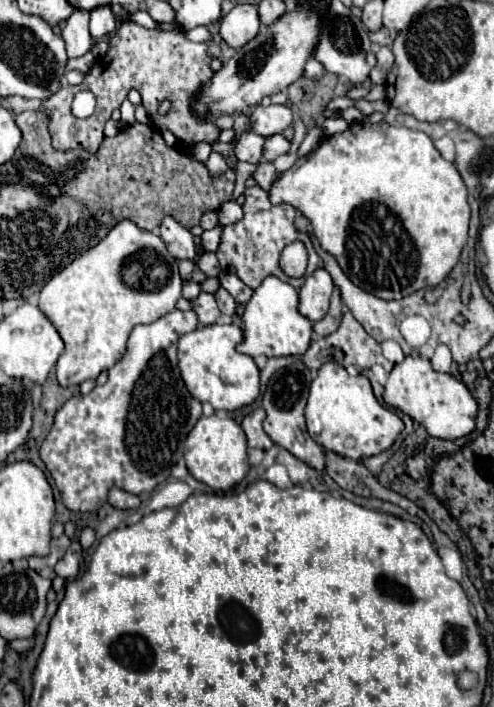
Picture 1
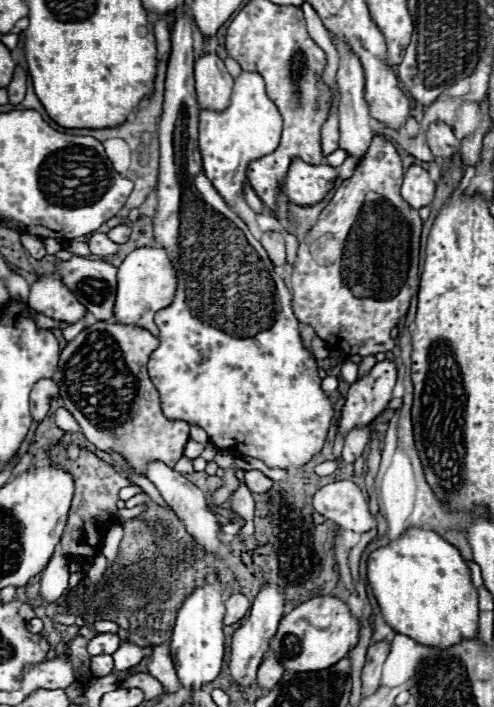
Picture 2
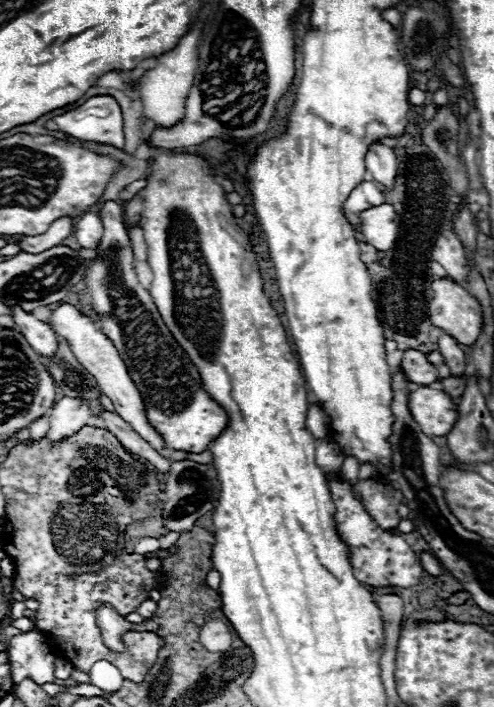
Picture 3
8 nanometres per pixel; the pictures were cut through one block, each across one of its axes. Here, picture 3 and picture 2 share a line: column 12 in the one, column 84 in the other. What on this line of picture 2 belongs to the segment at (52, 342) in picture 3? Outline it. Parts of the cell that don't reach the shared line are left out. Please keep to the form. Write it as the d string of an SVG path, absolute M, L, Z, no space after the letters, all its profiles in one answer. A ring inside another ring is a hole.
M38 278L34 282L30 288L28 306L66 324L74 324L86 316L86 308L74 298L74 294L60 280L52 278Z

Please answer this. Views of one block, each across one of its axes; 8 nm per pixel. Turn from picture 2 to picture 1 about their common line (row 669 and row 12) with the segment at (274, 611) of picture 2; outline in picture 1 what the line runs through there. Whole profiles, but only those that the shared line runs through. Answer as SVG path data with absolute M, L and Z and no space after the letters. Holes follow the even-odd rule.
M240 4L234 6L222 20L220 20L220 36L232 48L240 48L250 42L260 28L258 10L254 4Z

